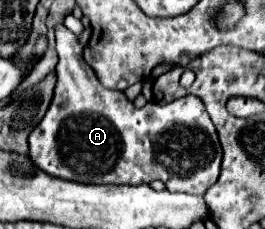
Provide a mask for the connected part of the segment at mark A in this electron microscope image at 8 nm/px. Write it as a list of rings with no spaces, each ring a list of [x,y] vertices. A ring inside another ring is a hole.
[[[64,25],[56,27],[56,51],[58,51],[58,83],[54,91],[52,105],[38,127],[30,133],[30,157],[40,165],[40,169],[52,173],[54,177],[64,177],[68,181],[84,181],[84,183],[110,183],[110,185],[140,185],[160,179],[166,183],[168,191],[188,193],[188,195],[204,195],[208,187],[218,181],[222,149],[218,141],[218,133],[204,109],[204,103],[194,95],[186,95],[168,105],[158,105],[148,101],[142,109],[134,107],[134,103],[122,93],[114,89],[104,89],[92,69],[88,69],[82,59],[82,45],[76,35],[70,33]]]

